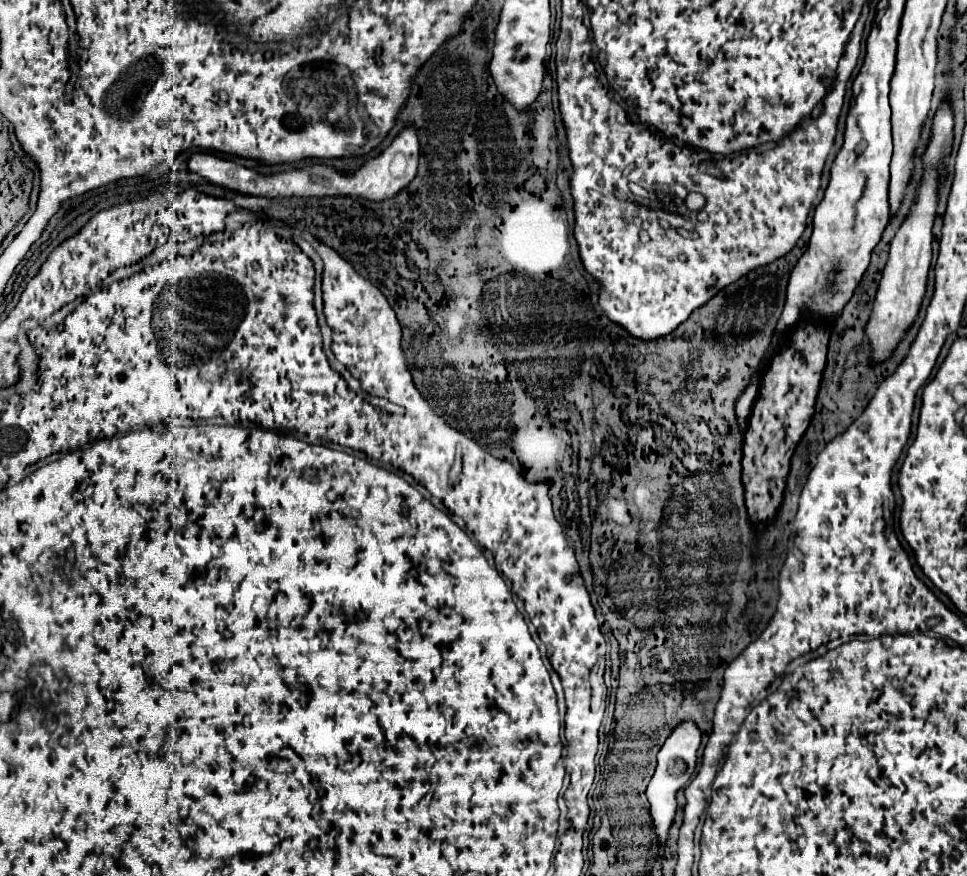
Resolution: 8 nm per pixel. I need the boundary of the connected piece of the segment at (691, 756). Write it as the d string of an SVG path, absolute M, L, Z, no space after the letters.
M683 722L683 724L679 724L671 732L671 736L667 738L667 742L659 750L657 770L655 770L655 774L653 774L651 782L649 782L647 798L651 802L651 818L653 818L653 824L655 824L655 830L657 830L659 838L661 838L661 842L665 842L667 830L669 830L669 826L673 822L673 816L675 816L675 810L677 810L675 794L677 794L677 790L681 786L685 786L685 782L695 772L695 760L697 760L699 742L701 742L701 732L697 730L697 726L693 722Z

